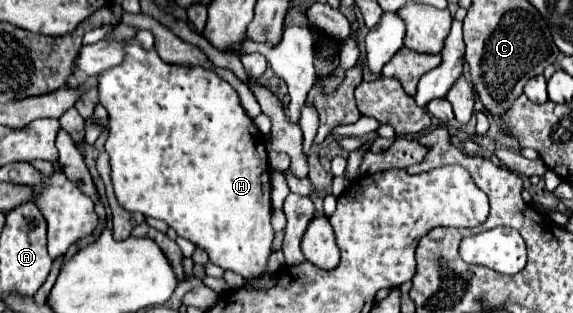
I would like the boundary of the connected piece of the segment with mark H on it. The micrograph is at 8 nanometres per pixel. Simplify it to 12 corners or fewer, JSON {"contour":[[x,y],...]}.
{"contour":[[127,44],[111,180],[223,270],[271,254],[265,136],[231,84]]}

